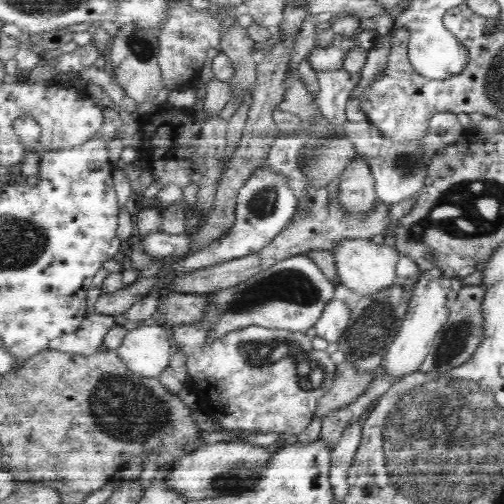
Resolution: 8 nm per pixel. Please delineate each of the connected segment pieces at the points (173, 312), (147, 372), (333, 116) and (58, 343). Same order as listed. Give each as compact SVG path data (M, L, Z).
M170 291L158 302L158 311L162 312L164 324L201 321L206 308L208 299L206 295L200 293Z
M155 322L129 327L116 351L132 372L146 378L157 377L173 353L169 330Z
M346 69L336 72L318 72L316 70L320 90L315 102L320 113L326 117L328 125L342 127L346 125L346 102L360 80L360 72L349 75Z
M93 312L85 317L76 332L53 339L49 348L81 355L94 354L102 346L106 333L116 325L112 315Z

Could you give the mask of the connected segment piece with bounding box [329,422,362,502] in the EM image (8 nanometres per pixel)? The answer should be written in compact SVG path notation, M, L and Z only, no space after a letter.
M355 422L344 429L337 445L332 449L329 481L332 485L334 498L337 498L340 502L349 489L347 476L360 446L361 436L362 427Z

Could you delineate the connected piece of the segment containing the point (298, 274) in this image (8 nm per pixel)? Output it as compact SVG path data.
M308 256L284 258L271 268L258 271L250 278L215 294L219 319L215 322L212 338L217 339L230 331L252 325L305 332L316 324L326 304L334 299L334 291L334 284Z

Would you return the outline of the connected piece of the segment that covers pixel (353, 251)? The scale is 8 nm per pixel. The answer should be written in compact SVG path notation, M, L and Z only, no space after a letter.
M347 238L335 241L332 244L332 252L341 284L363 296L398 283L396 265L399 253L394 247L373 244L371 239L365 238Z

